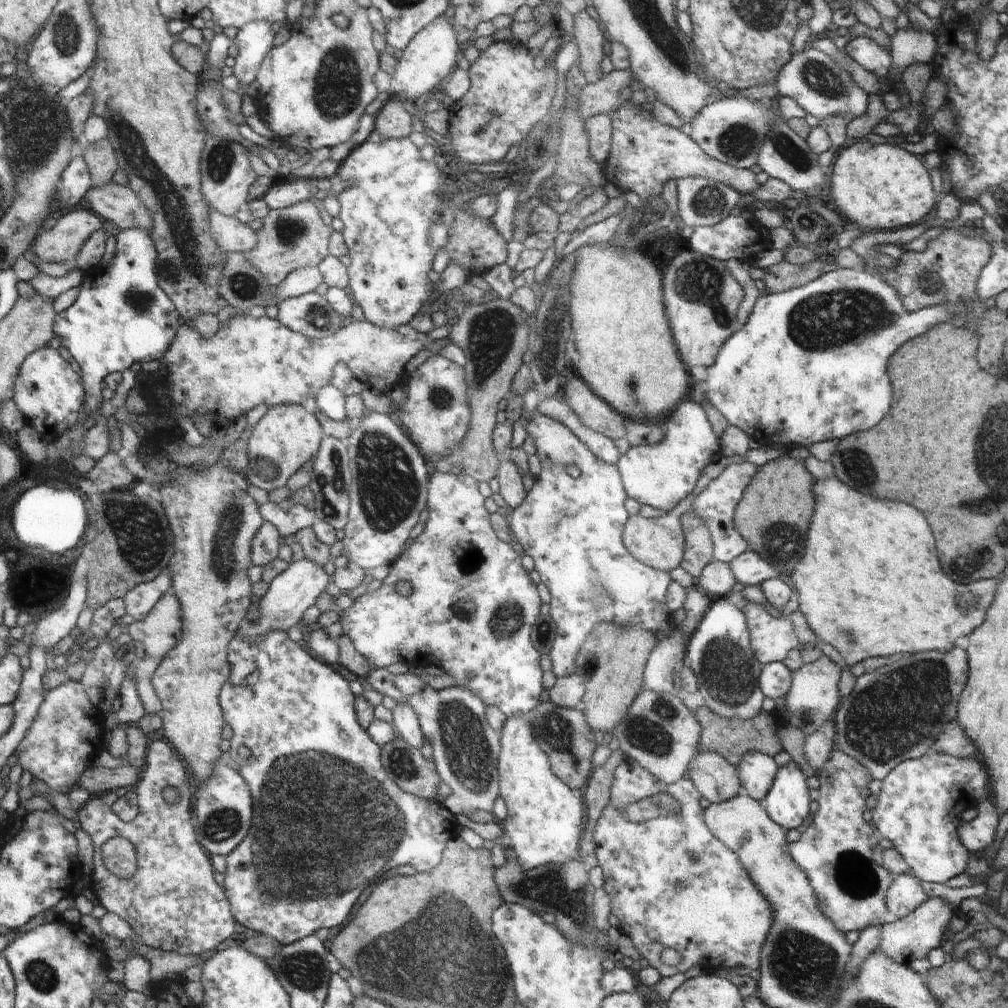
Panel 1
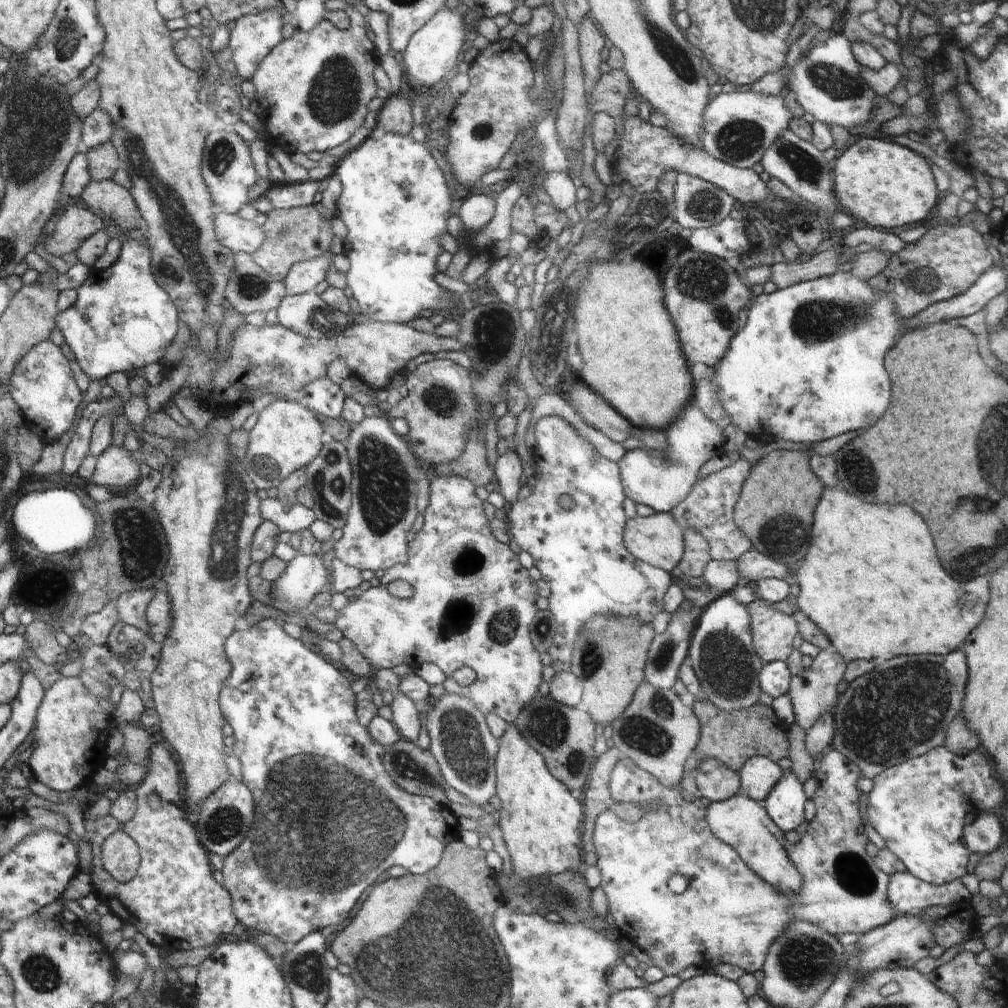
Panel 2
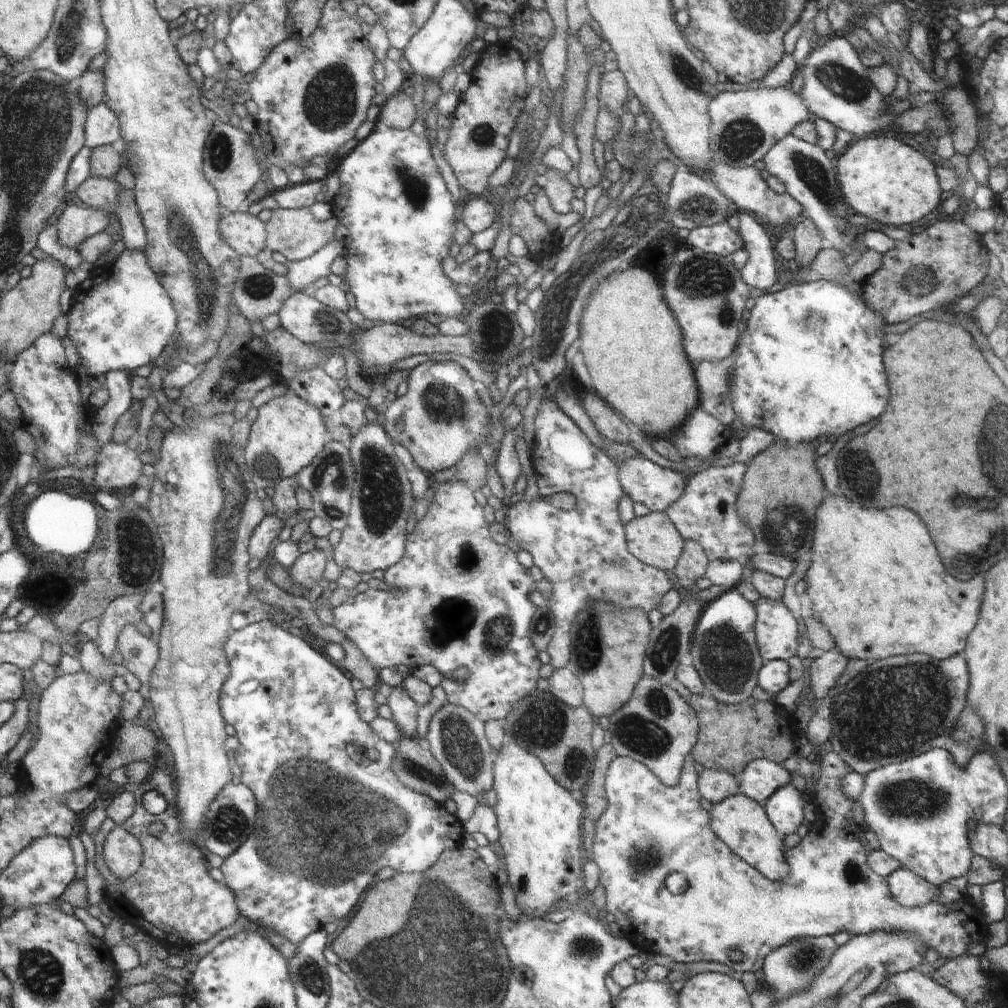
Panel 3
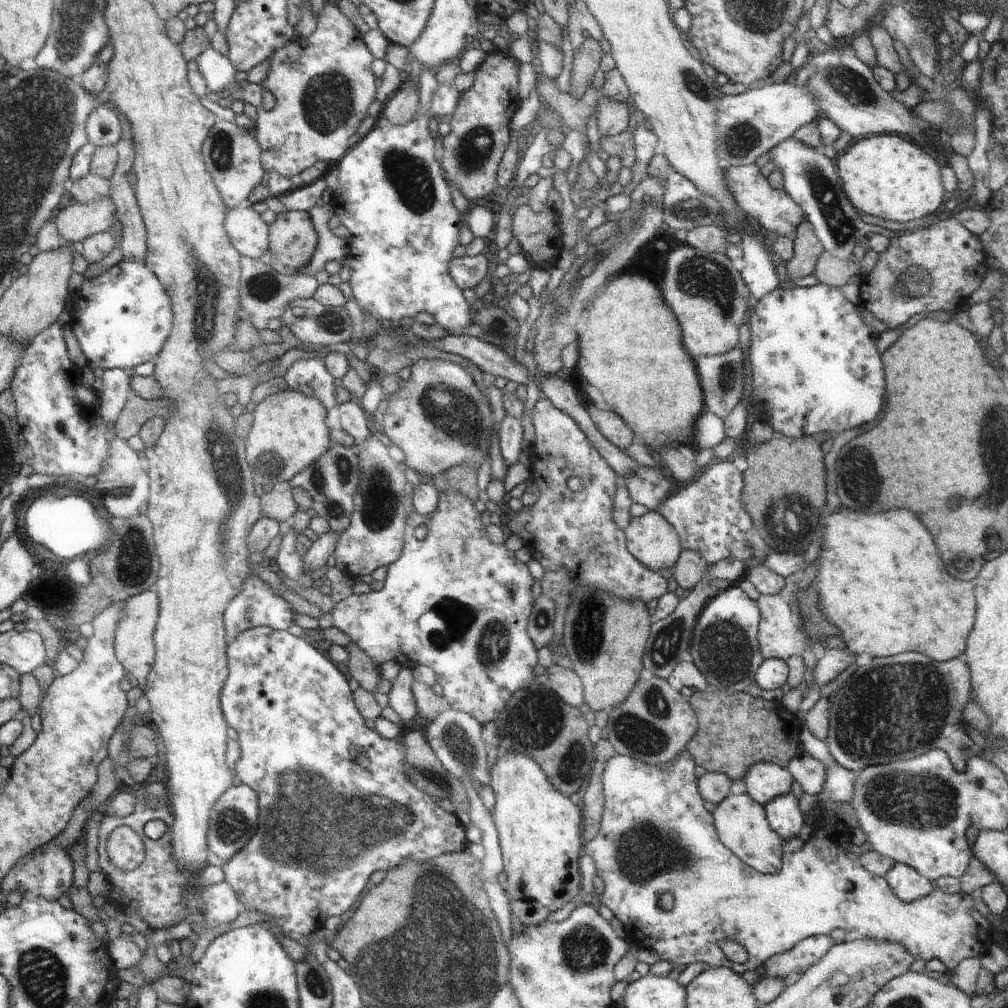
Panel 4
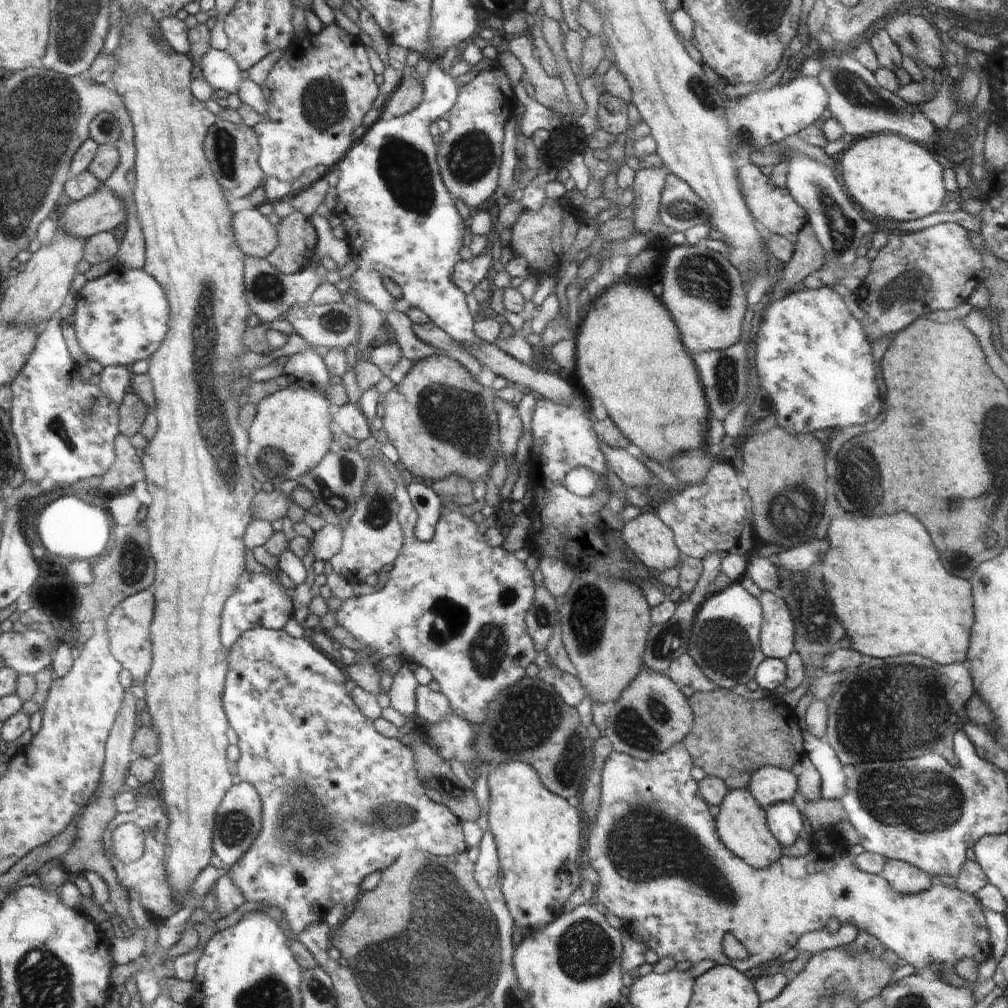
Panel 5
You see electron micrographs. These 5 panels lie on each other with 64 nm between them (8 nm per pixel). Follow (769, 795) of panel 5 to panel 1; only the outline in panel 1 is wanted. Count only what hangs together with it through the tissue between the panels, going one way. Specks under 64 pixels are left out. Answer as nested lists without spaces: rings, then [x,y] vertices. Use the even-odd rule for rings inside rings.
[[[750,752],[736,767],[742,792],[762,802],[772,790],[778,773],[779,766],[774,758],[768,754]]]

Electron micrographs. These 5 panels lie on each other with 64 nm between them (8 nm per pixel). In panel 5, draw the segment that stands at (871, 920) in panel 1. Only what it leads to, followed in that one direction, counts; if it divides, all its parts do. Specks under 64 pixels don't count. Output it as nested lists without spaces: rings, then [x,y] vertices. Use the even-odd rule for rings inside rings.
[[[678,742],[678,744],[672,744],[668,748],[668,752],[662,752],[658,756],[654,756],[652,760],[640,760],[619,752],[612,751],[605,760],[602,772],[601,772],[601,787],[602,794],[600,795],[600,810],[598,810],[598,816],[596,816],[596,822],[592,824],[590,828],[590,834],[588,834],[588,848],[586,848],[586,856],[588,856],[589,865],[596,870],[596,873],[600,876],[600,882],[596,889],[596,898],[600,904],[606,906],[606,910],[609,913],[622,920],[624,926],[623,930],[629,933],[640,936],[651,951],[656,952],[661,958],[672,958],[676,962],[690,962],[696,964],[702,962],[702,960],[712,960],[715,965],[728,965],[737,968],[740,972],[747,974],[753,968],[759,967],[764,962],[779,962],[781,959],[791,955],[796,947],[797,940],[802,936],[817,935],[824,933],[827,930],[826,923],[834,918],[838,920],[840,925],[850,923],[858,932],[864,930],[869,932],[874,938],[882,941],[886,949],[892,950],[898,958],[902,958],[904,963],[912,964],[914,968],[918,968],[920,973],[932,976],[929,973],[927,966],[930,964],[940,964],[941,974],[935,977],[944,980],[948,984],[952,984],[958,987],[964,987],[968,980],[960,978],[954,971],[954,964],[960,959],[971,958],[975,959],[979,965],[986,958],[990,958],[993,954],[992,944],[990,943],[990,932],[986,925],[986,919],[984,919],[984,912],[982,912],[982,906],[980,901],[973,894],[962,892],[957,885],[950,886],[950,884],[944,884],[940,880],[936,880],[933,886],[926,892],[920,892],[920,894],[902,894],[894,892],[892,885],[885,878],[880,875],[870,874],[864,872],[860,868],[854,866],[853,860],[850,860],[845,854],[848,851],[848,845],[840,840],[838,834],[833,835],[831,831],[824,831],[827,842],[822,842],[819,838],[813,839],[810,852],[801,857],[792,858],[789,856],[782,857],[782,864],[773,864],[770,868],[762,868],[758,870],[753,865],[746,864],[745,860],[742,860],[737,854],[733,853],[729,848],[726,848],[725,843],[721,840],[720,834],[716,834],[717,820],[712,818],[710,814],[710,808],[708,804],[702,800],[700,792],[698,792],[698,784],[692,780],[690,776],[690,770],[692,770],[691,754],[688,754],[688,749],[685,747],[684,742]],[[730,933],[736,937],[736,940],[746,948],[748,951],[748,958],[744,960],[735,960],[728,958],[722,951],[722,938],[724,934]]]

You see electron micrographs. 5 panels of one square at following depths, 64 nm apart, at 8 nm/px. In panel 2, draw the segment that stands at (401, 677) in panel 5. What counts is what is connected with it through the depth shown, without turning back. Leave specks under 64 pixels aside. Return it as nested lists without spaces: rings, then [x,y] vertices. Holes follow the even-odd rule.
[[[399,691],[396,696],[393,696],[392,705],[392,720],[396,730],[401,734],[402,738],[408,742],[418,740],[421,730],[421,716],[418,705],[410,700],[408,695],[404,696],[402,691]]]

